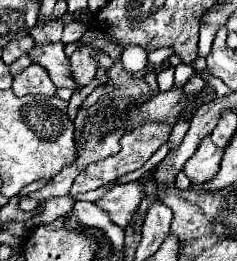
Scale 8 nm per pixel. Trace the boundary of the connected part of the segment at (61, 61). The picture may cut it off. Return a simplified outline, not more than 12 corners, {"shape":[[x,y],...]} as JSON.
{"shape":[[35,43],[27,57],[55,87],[77,89],[63,43]]}

